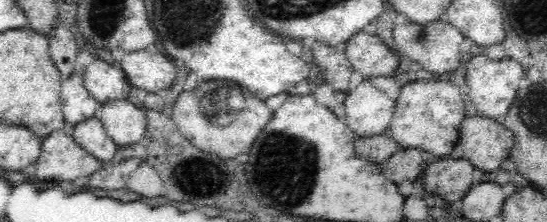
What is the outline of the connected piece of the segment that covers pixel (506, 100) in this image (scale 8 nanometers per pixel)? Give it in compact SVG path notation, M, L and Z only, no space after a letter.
M472 55L466 63L466 85L469 86L468 99L476 108L479 117L502 120L509 112L519 90L519 80L524 77L524 67L516 60L503 58L493 61L487 55Z

